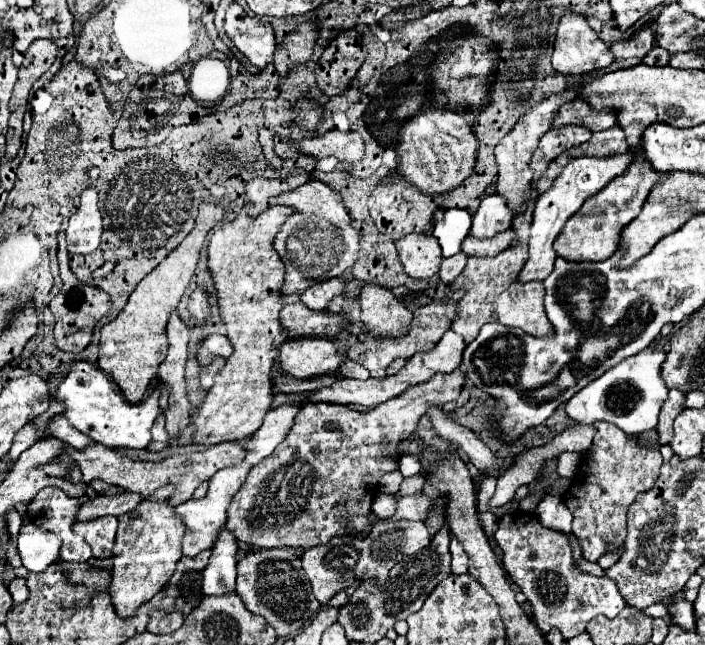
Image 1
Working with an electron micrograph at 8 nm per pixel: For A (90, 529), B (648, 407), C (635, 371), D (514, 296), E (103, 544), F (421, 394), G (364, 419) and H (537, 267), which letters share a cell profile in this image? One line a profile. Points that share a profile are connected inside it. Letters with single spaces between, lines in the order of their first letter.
A E
B C
D
F G
H

